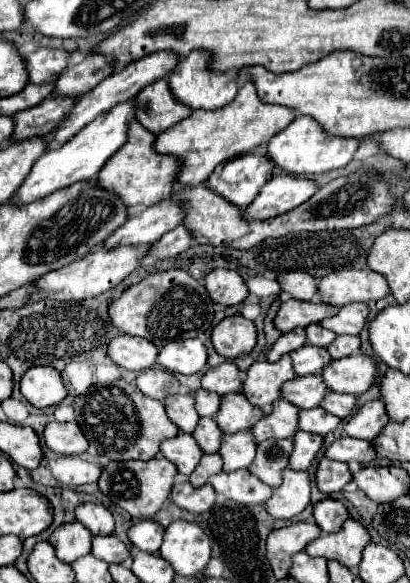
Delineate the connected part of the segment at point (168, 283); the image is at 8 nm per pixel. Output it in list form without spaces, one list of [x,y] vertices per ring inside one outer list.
[[[170,269],[146,275],[118,299],[112,299],[108,315],[114,327],[118,327],[122,333],[150,339],[150,343],[160,349],[170,341],[198,337],[200,333],[208,331],[214,319],[214,303],[200,281],[182,269]]]

